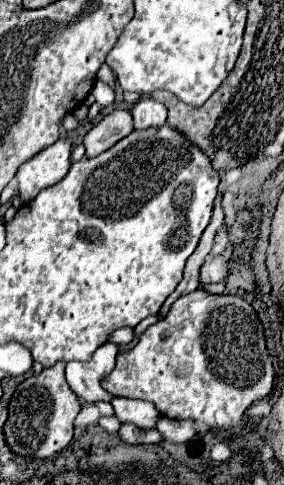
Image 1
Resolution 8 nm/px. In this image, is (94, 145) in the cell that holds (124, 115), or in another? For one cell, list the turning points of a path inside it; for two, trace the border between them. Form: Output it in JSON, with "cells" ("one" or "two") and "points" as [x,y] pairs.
{"cells":"one","points":[[91,141]]}

